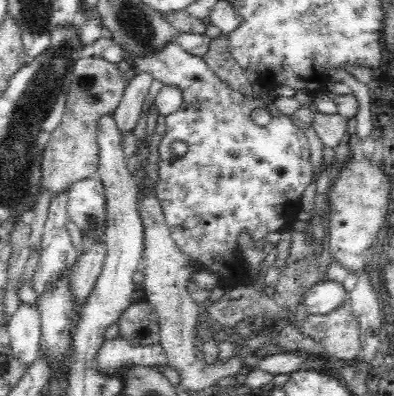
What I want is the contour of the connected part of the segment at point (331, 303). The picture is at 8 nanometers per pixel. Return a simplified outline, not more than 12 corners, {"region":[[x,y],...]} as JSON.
{"region":[[325,277],[307,288],[301,306],[325,315],[342,304],[345,289]]}

